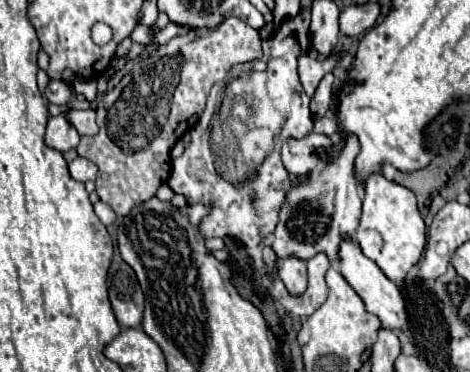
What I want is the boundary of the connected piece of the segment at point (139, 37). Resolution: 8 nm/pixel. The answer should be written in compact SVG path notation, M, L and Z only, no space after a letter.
M136 25L136 29L132 31L130 37L132 37L132 41L136 41L136 43L144 43L144 45L148 45L148 43L152 41L154 35L148 33L148 27L144 27L144 25Z

